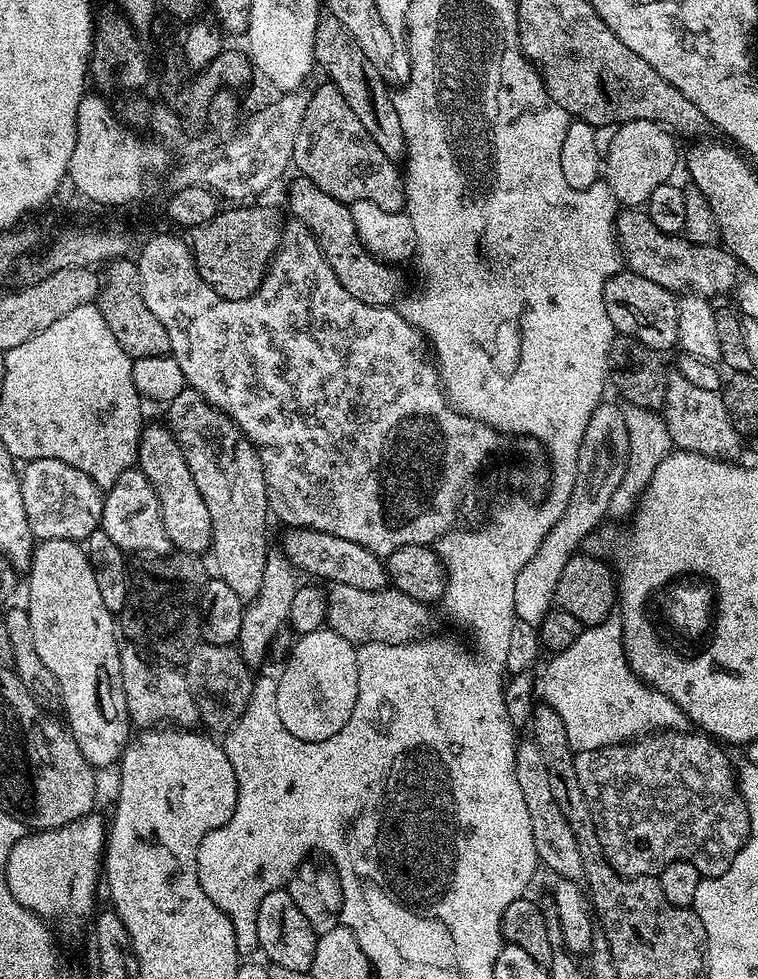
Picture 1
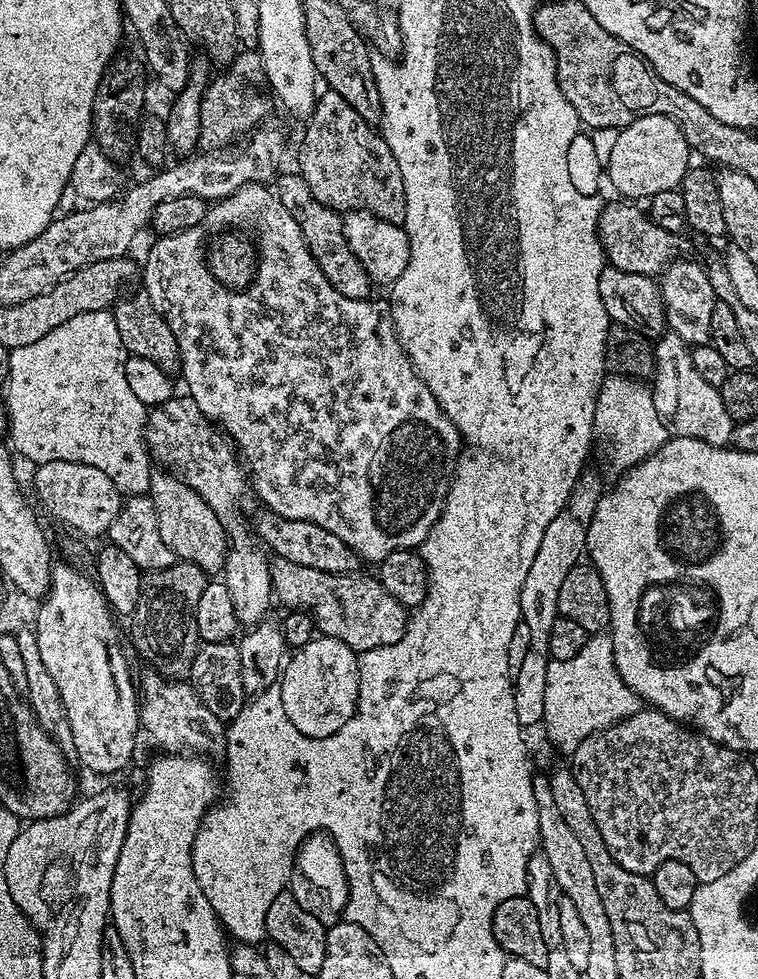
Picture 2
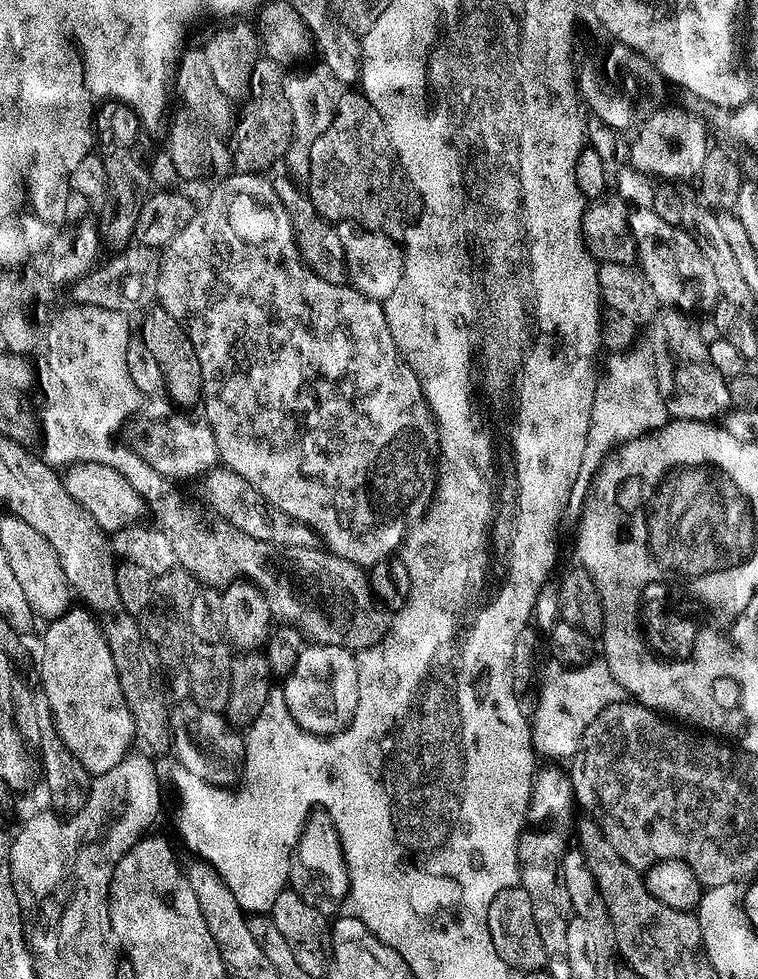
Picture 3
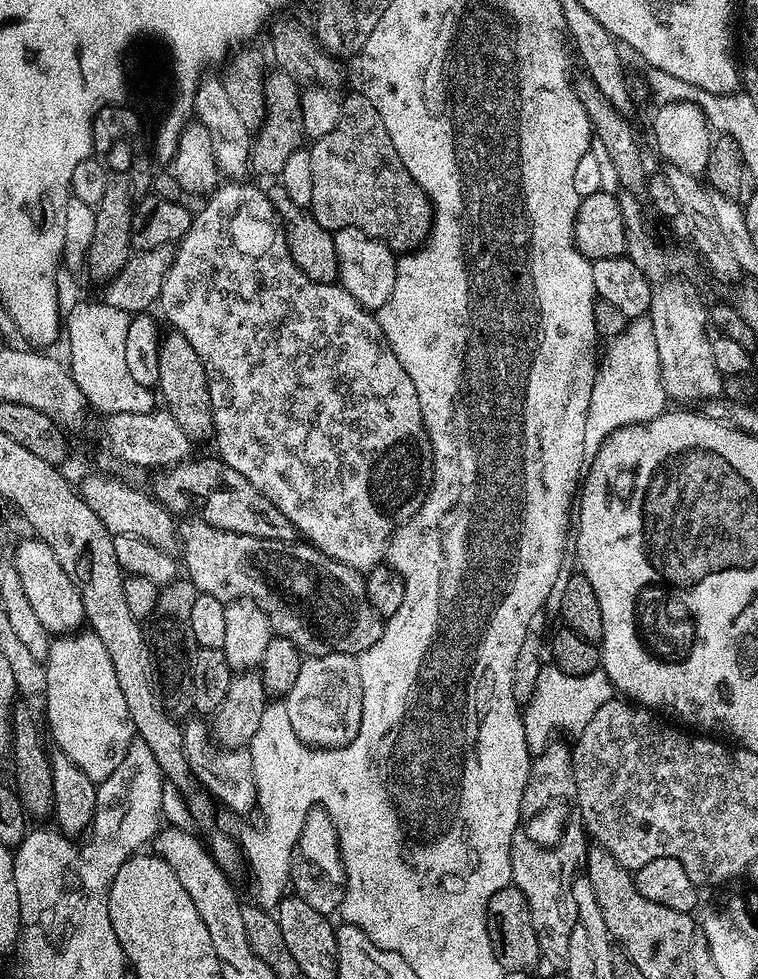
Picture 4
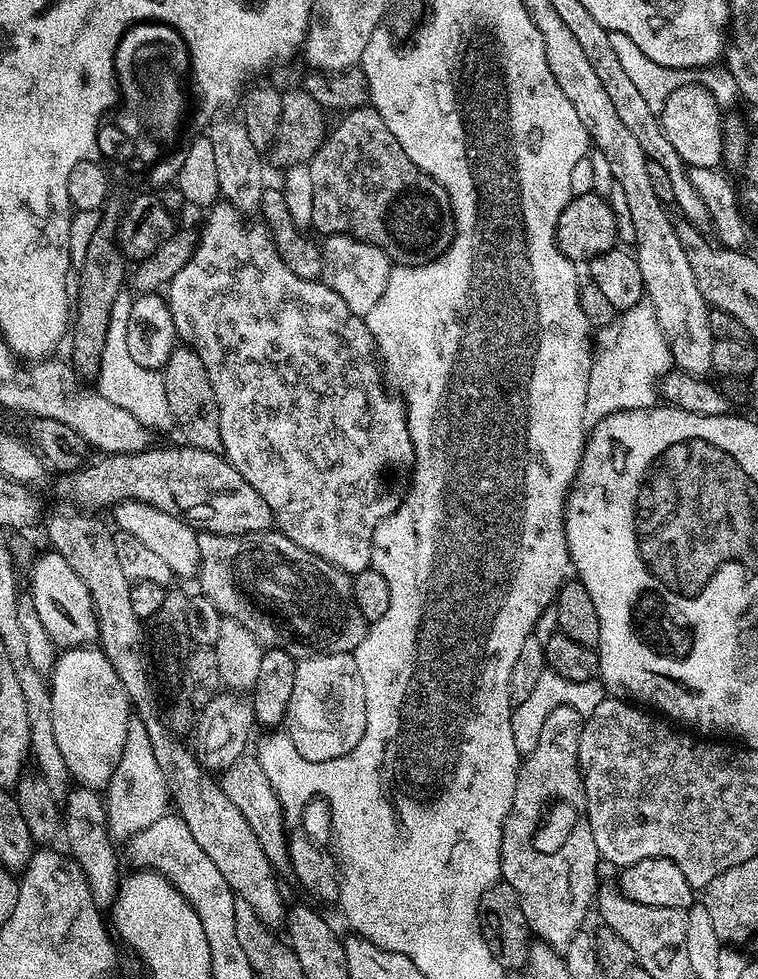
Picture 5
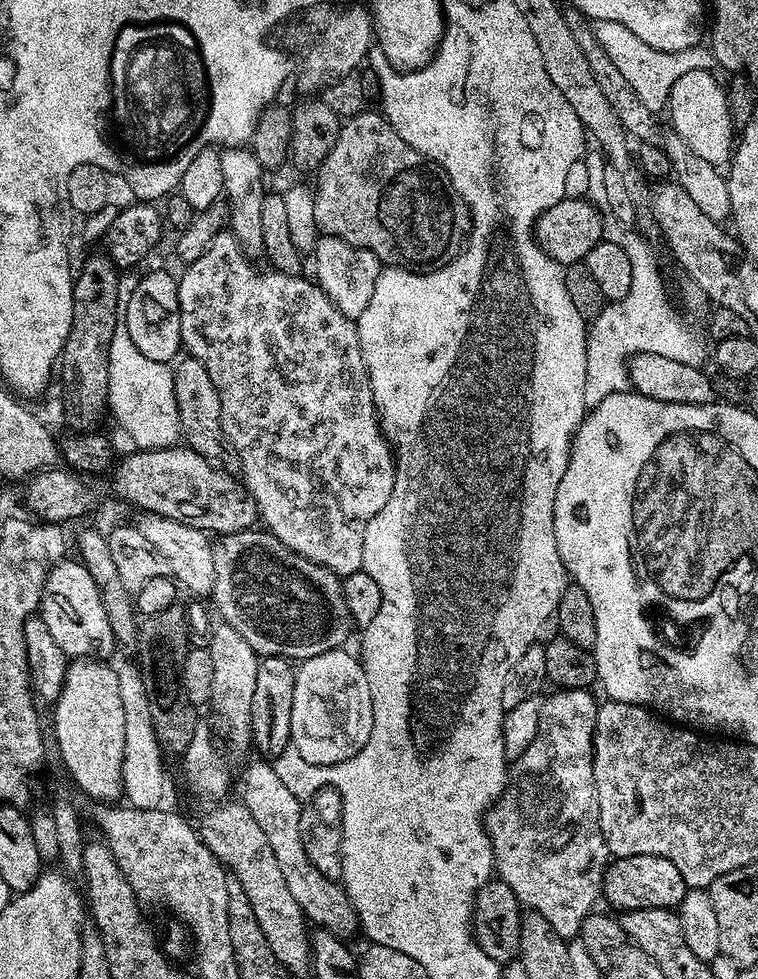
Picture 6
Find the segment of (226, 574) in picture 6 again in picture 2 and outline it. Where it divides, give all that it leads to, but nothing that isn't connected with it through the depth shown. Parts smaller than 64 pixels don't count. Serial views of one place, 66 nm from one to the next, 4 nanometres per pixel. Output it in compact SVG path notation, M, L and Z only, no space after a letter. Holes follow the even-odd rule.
M156 470L150 478L147 495L158 514L158 534L162 534L162 542L170 546L170 550L176 555L177 561L198 566L205 574L219 573L224 567L224 559L228 556L230 541L224 533L224 524L218 522L218 514L210 510L210 506L186 483L171 470ZM272 556L268 570L272 579L272 591L275 599L285 604L285 609L299 610L308 613L312 618L315 631L322 636L338 638L338 642L346 642L350 650L355 652L369 652L382 646L390 646L402 638L408 629L410 619L409 609L398 602L380 585L379 579L372 580L365 574L326 574L326 570L314 570L312 566L298 566L298 562L290 562L281 556Z

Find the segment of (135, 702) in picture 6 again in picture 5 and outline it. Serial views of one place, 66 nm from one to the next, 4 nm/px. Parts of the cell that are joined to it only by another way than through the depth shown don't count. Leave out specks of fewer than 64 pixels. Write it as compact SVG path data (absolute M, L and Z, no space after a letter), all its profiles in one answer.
M135 714L129 715L126 746L106 789L106 809L108 833L116 842L127 841L128 837L150 826L150 822L158 822L158 818L170 812L166 778L162 778L162 770L150 746L150 734L146 734L146 726Z

